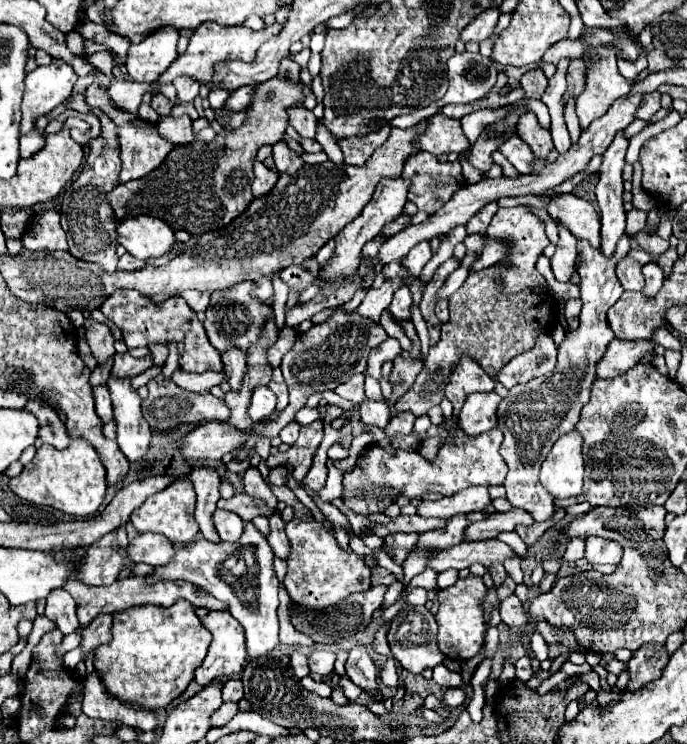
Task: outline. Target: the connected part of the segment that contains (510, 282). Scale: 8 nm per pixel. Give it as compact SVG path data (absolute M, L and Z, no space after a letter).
M528 206L498 210L486 234L490 238L510 238L512 242L508 256L502 260L508 264L508 270L502 272L502 282L504 282L506 292L518 292L518 288L548 288L546 280L536 270L536 260L542 254L542 250L550 244L550 240L546 236L546 224Z

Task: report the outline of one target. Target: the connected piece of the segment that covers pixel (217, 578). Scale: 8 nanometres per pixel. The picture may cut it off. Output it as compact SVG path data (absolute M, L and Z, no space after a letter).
M252 522L244 528L242 538L236 544L212 544L204 538L188 542L178 548L176 556L150 574L150 582L156 580L188 580L218 600L228 602L228 612L246 630L246 650L250 658L270 654L278 644L278 578L272 566L274 552L266 538L254 528Z

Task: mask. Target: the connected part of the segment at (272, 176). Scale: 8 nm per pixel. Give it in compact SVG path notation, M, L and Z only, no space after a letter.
M254 158L254 182L252 182L254 196L264 196L264 192L270 192L276 180L278 172L272 172L268 166L264 166L260 160Z

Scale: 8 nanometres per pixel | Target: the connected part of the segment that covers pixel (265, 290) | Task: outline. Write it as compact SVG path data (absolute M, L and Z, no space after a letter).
M265 277L257 280L258 287L254 290L254 296L258 296L261 300L269 300L273 296L272 282Z

